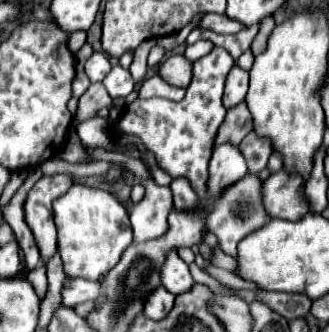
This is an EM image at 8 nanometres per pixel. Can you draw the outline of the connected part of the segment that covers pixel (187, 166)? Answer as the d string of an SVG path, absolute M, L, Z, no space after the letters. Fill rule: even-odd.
M213 47L211 53L197 59L193 63L193 77L187 87L187 95L183 101L173 103L169 99L135 99L121 113L121 121L115 123L113 135L129 133L137 135L143 145L153 151L157 165L169 173L171 177L187 177L195 193L205 199L205 181L207 181L207 165L213 149L213 137L221 121L225 119L225 107L221 105L225 77L229 75L235 59L221 47Z

